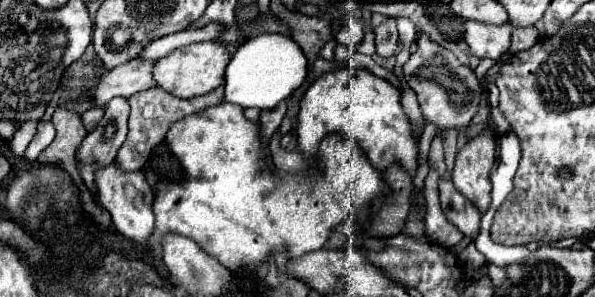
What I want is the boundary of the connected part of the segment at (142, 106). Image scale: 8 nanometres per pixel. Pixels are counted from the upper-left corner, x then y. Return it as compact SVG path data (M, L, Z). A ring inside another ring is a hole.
M219 85L217 91L209 91L203 97L195 97L195 99L179 99L173 97L169 93L165 93L163 89L147 89L141 93L135 93L129 97L129 105L131 105L131 115L129 115L129 135L125 139L125 143L121 145L119 153L117 153L117 163L125 169L125 171L137 171L143 169L143 165L147 163L151 151L155 147L159 147L165 141L165 135L171 127L171 123L177 123L179 119L187 117L187 115L195 115L211 105L219 105L223 103L223 85Z

